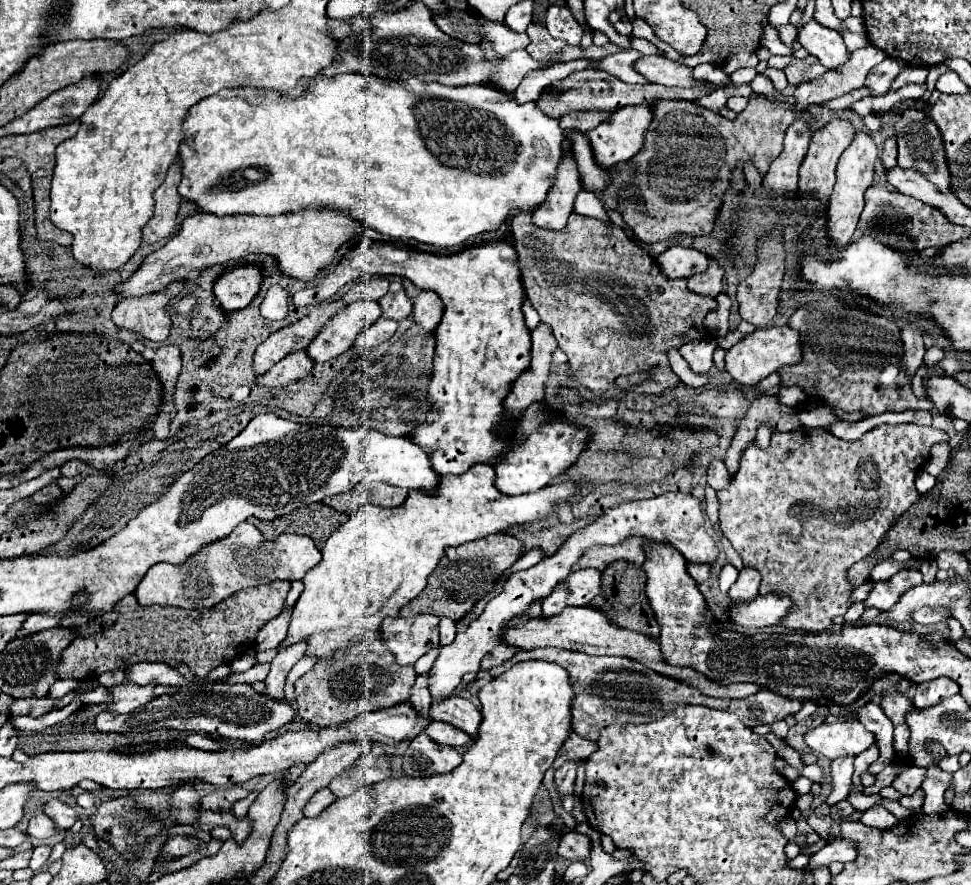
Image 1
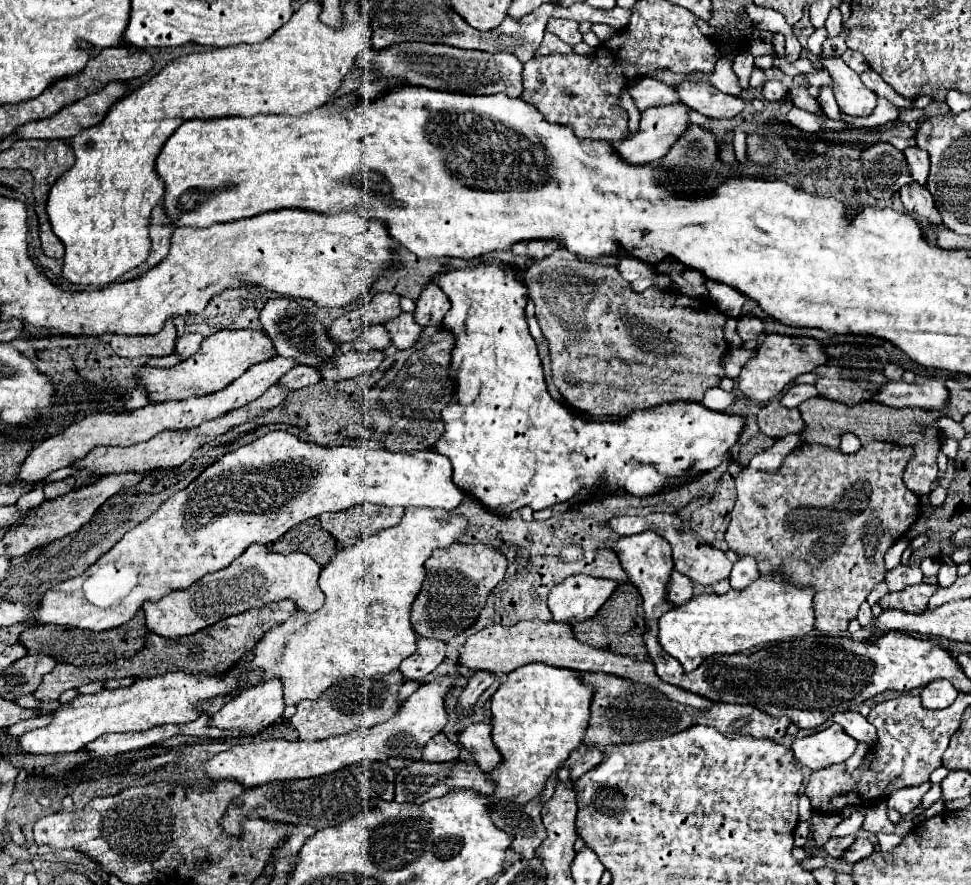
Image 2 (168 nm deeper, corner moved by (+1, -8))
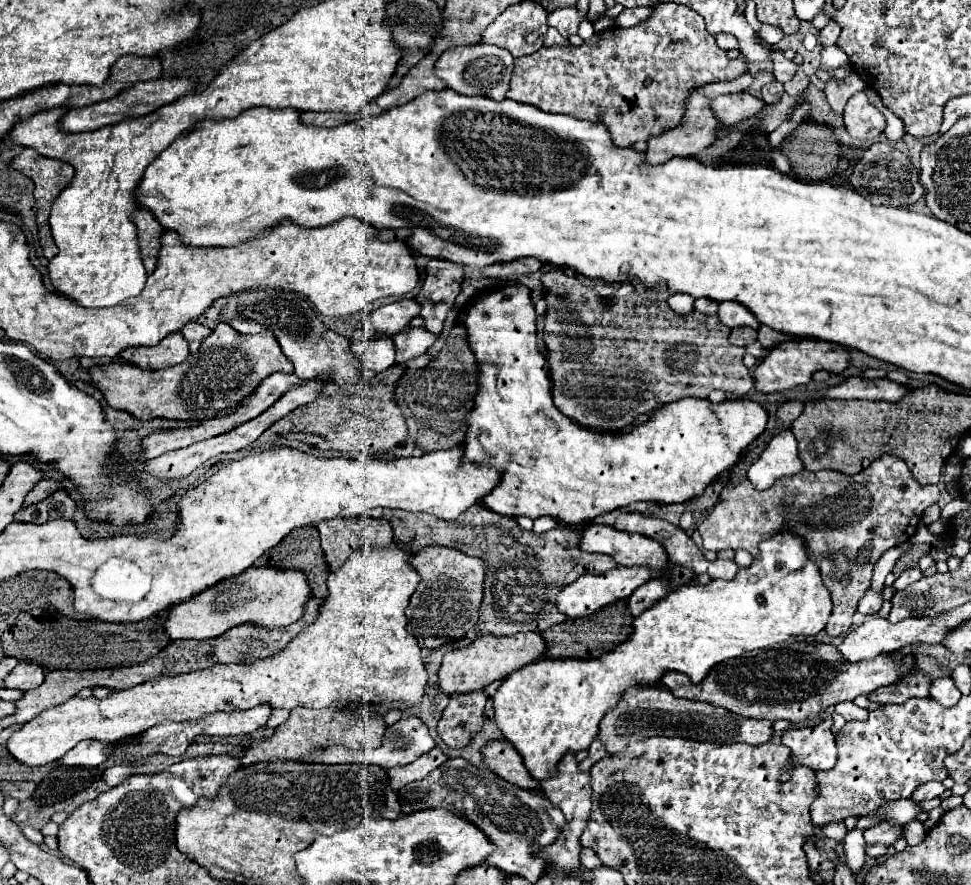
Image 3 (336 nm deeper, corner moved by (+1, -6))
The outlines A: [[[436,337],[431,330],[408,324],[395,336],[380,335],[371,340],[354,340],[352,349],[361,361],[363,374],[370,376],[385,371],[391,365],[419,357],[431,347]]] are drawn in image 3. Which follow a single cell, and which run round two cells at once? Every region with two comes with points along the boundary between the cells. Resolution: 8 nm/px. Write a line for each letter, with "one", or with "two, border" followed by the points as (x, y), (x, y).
A: two, border (393, 336), (394, 350), (395, 363)

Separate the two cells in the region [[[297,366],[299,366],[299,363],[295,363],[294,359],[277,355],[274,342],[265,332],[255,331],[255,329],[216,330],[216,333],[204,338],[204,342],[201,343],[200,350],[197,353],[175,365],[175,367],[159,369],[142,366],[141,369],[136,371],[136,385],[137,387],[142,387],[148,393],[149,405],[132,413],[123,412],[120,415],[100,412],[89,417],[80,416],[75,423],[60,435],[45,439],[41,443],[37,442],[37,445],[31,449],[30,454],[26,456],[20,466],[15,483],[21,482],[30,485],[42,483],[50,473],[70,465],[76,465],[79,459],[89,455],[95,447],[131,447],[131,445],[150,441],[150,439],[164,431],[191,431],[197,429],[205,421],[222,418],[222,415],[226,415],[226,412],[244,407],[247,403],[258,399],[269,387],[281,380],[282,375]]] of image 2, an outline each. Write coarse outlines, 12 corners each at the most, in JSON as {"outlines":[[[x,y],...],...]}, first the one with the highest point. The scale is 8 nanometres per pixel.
{"outlines":[[[221,329],[171,369],[142,366],[150,404],[217,393],[277,357],[268,334]],[[277,355],[212,395],[80,416],[31,449],[15,483],[42,483],[95,447],[191,431],[258,399],[297,366]]]}

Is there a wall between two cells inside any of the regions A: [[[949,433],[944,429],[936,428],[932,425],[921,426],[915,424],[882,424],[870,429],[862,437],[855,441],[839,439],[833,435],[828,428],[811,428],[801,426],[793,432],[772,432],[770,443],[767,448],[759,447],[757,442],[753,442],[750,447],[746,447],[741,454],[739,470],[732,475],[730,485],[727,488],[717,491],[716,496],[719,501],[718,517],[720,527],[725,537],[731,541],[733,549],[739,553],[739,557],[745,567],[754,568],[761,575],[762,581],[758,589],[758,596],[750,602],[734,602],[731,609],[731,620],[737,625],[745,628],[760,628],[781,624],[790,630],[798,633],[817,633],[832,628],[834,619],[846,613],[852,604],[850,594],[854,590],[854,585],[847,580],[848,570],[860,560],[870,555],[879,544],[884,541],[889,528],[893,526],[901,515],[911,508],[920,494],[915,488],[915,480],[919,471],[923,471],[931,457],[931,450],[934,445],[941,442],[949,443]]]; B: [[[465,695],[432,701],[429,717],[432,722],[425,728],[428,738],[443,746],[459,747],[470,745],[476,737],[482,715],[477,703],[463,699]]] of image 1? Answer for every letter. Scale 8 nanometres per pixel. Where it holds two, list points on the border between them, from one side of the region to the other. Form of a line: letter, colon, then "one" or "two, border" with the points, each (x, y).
A: two, border (758, 595), (781, 594), (785, 595), (792, 602), (779, 620), (780, 622)
B: two, border (432, 721), (448, 722), (464, 730), (472, 739)

